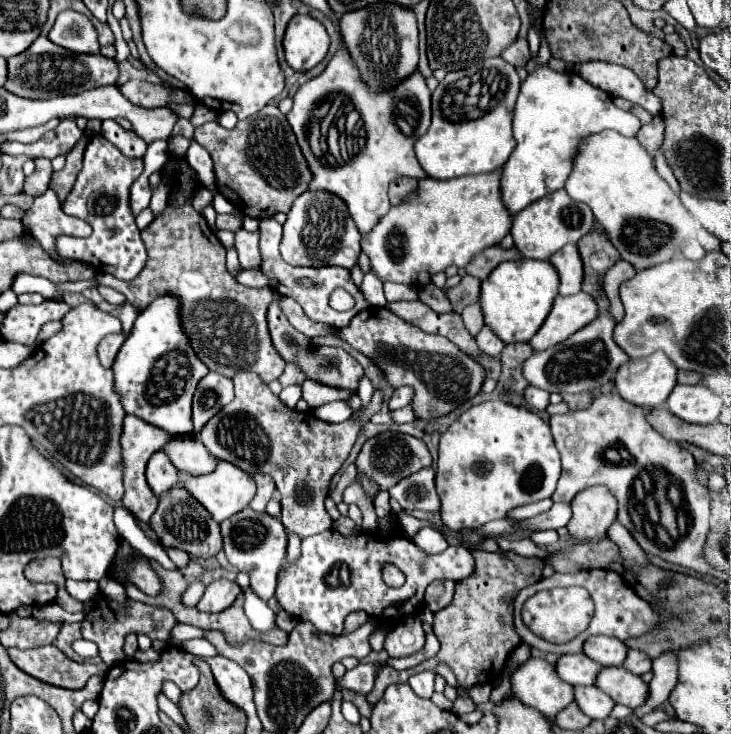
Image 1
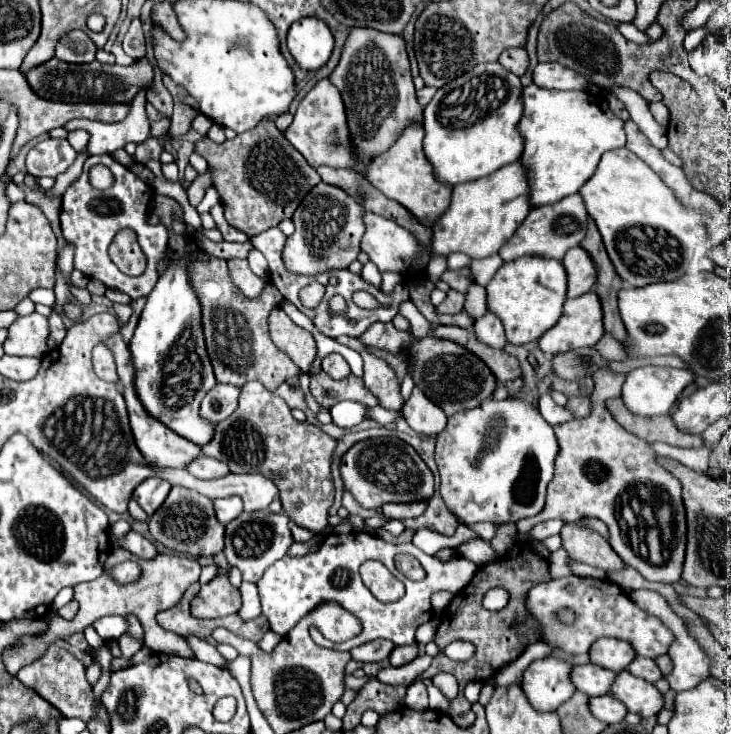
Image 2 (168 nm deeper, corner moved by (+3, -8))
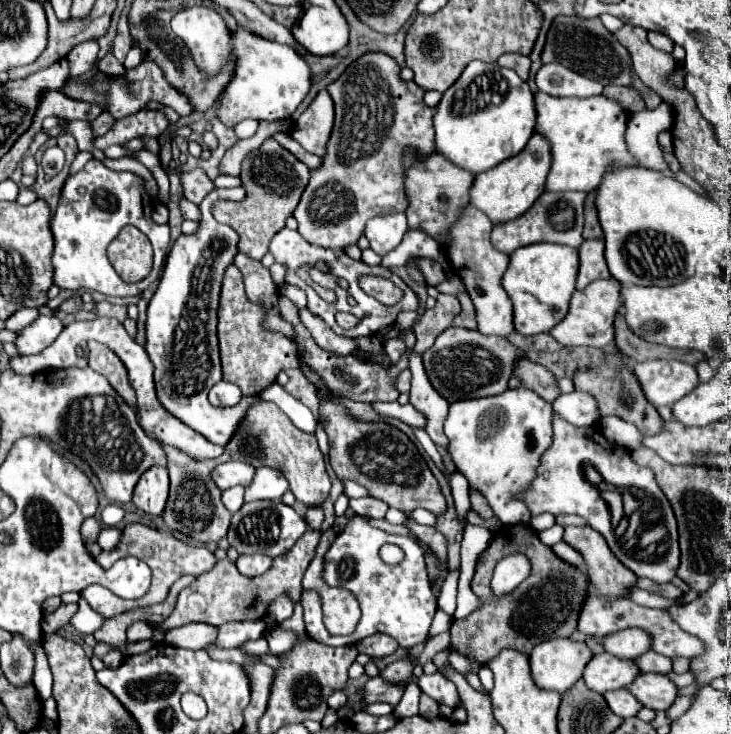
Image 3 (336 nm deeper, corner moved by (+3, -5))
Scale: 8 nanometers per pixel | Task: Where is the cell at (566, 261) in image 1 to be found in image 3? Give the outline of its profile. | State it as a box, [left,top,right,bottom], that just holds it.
[577,238,611,290]

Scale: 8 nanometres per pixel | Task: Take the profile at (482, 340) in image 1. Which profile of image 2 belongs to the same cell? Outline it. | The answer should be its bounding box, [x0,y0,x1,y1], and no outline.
[475,311,507,349]

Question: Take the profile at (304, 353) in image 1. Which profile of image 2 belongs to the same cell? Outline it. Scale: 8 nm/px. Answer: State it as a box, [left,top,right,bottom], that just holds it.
[323,353,351,379]

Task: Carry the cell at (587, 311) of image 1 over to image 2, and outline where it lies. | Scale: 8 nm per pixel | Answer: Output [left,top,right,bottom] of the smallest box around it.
[539,291,603,355]

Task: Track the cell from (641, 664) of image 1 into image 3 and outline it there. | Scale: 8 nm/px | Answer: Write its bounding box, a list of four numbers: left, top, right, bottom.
[635,650,671,674]

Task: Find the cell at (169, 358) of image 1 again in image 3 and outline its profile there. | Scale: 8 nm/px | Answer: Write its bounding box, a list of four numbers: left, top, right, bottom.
[147,188,259,446]

